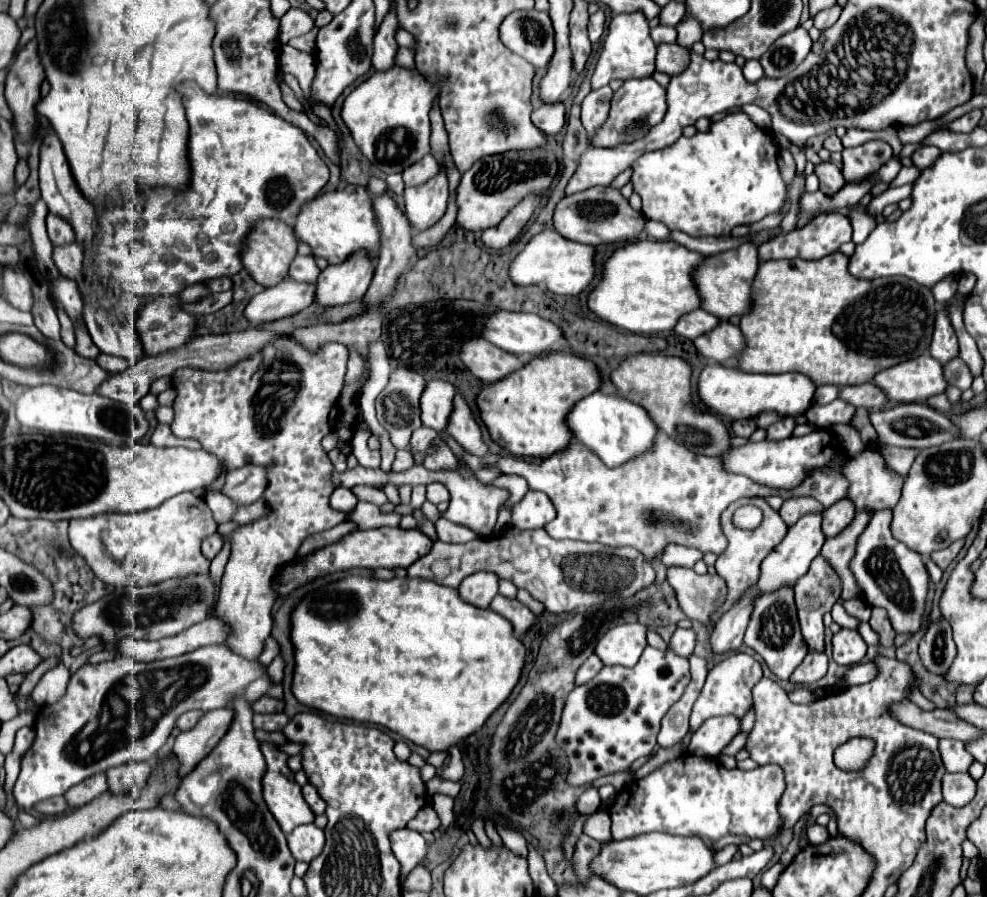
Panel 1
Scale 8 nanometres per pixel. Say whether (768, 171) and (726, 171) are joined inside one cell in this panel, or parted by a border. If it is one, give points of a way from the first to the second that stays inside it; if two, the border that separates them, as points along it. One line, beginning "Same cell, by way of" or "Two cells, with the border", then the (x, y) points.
Same cell, by way of (766, 176), (753, 196), (739, 190)

